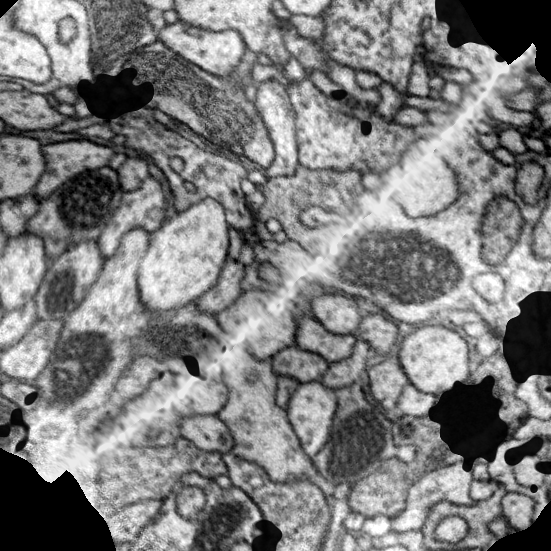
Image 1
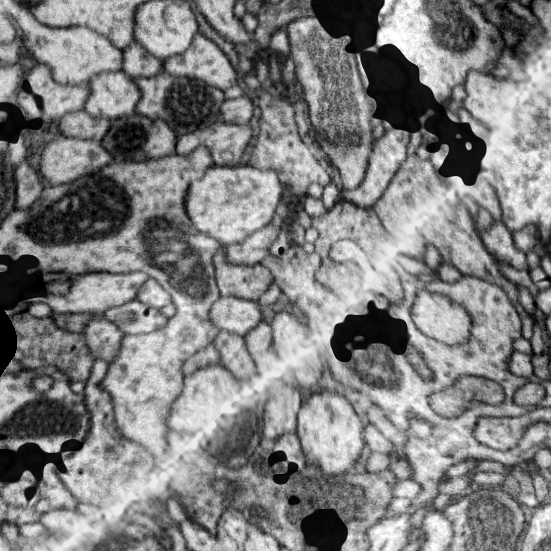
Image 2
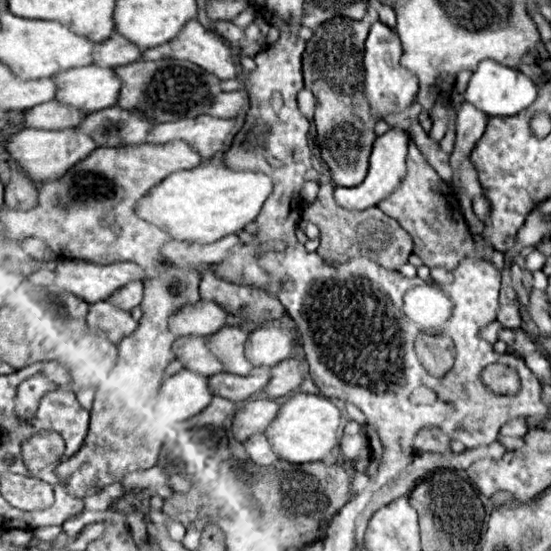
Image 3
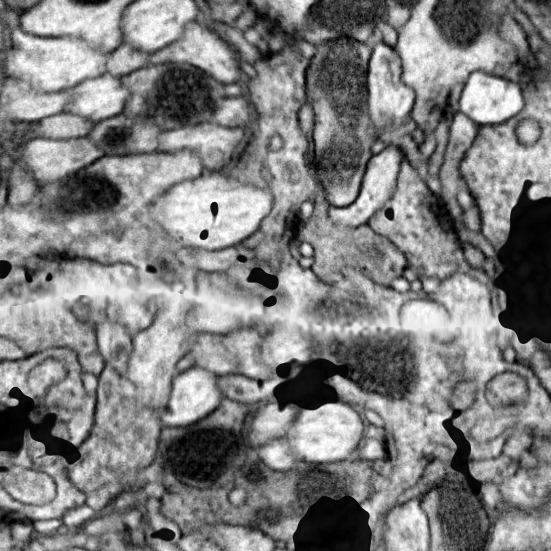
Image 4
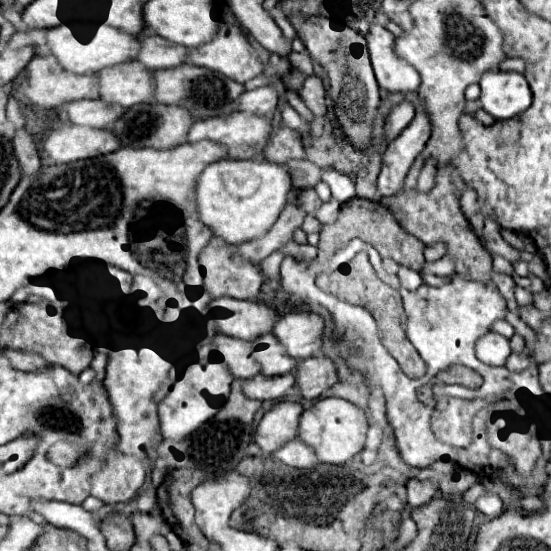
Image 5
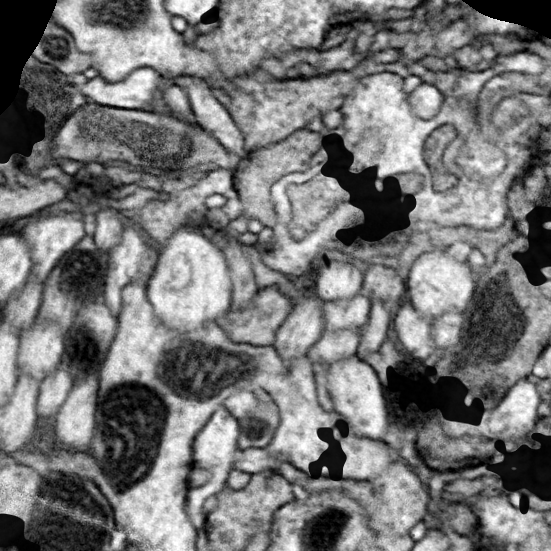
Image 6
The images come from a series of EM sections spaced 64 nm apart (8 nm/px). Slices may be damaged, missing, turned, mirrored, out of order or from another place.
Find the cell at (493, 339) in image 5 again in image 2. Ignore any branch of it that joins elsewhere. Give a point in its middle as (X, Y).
(521, 366)

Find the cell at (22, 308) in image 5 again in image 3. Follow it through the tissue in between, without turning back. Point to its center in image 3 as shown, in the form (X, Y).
(12, 337)

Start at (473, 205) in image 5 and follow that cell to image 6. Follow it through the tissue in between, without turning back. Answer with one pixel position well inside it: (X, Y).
(273, 66)

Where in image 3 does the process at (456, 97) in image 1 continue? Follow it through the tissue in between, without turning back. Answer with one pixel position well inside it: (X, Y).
(537, 261)

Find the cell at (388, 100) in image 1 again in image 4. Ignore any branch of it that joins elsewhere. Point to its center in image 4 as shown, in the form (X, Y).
(472, 217)

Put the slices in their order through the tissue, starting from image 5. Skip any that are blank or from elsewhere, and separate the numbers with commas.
5, 6, 2, 1, 4, 3

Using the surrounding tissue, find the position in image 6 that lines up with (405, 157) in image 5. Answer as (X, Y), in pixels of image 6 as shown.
(215, 111)

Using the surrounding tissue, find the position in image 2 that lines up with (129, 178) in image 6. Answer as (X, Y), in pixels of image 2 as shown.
(295, 100)

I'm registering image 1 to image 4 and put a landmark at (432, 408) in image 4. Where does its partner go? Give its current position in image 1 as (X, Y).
(497, 260)

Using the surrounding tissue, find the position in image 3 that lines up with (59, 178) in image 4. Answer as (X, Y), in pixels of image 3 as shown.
(55, 173)

